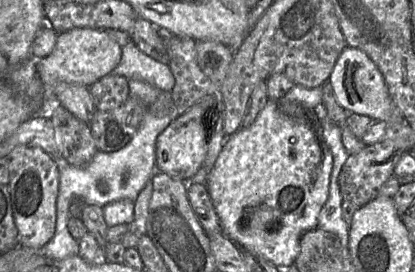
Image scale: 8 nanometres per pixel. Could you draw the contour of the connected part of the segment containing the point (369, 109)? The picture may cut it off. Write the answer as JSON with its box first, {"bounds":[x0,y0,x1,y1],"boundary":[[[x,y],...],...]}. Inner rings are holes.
{"bounds":[329,47,394,121],"boundary":[[[346,47],[335,62],[329,81],[338,103],[348,112],[368,116],[374,121],[389,121],[392,118],[394,106],[384,76],[362,50]]]}

